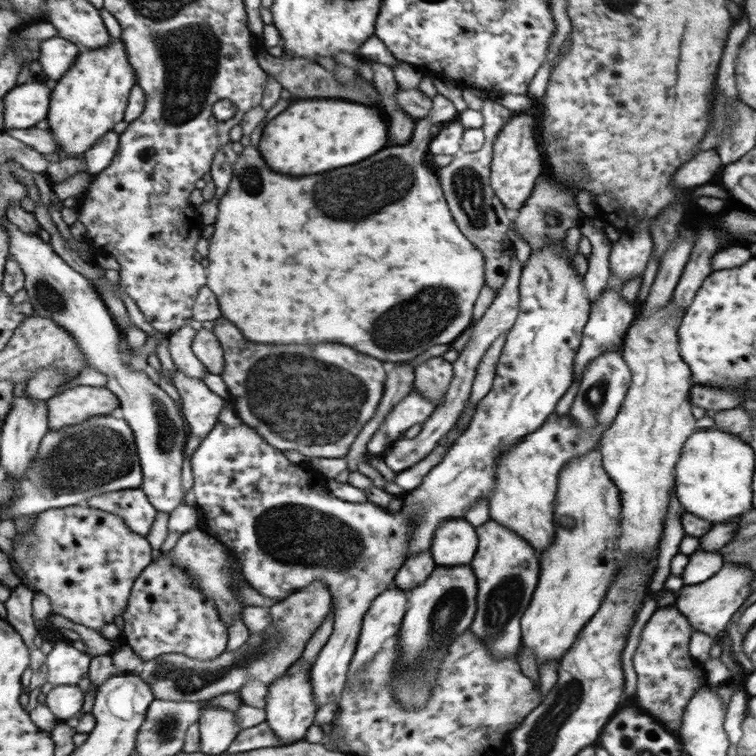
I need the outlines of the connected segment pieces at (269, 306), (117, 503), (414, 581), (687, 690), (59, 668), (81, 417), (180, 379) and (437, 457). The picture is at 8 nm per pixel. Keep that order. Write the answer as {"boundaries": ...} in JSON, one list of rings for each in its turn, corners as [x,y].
{"boundaries":[[[[436,94],[433,98],[433,111],[428,116],[418,119],[420,122],[415,124],[414,132],[408,143],[402,146],[384,147],[382,152],[378,152],[376,156],[370,156],[370,160],[358,162],[356,166],[348,166],[348,168],[340,168],[340,170],[332,170],[332,172],[316,174],[316,176],[300,176],[294,180],[284,174],[280,176],[266,166],[266,162],[258,154],[258,148],[254,148],[252,144],[245,146],[232,166],[232,180],[229,182],[227,192],[219,200],[218,214],[213,224],[214,233],[208,248],[209,289],[216,295],[220,310],[222,310],[222,317],[233,321],[235,325],[238,324],[238,328],[247,339],[258,344],[336,342],[336,344],[346,344],[350,348],[358,348],[358,352],[377,357],[386,364],[409,362],[414,356],[428,350],[430,344],[450,346],[450,340],[456,340],[468,328],[472,320],[472,306],[480,290],[484,288],[484,274],[486,274],[484,254],[465,233],[458,230],[459,225],[442,191],[440,178],[424,159],[426,152],[429,151],[428,144],[433,137],[430,127],[436,122],[456,119],[458,112],[454,106],[452,100]]],[[[143,488],[98,495],[87,506],[118,514],[130,530],[142,537],[147,537],[157,513]]],[[[431,551],[418,552],[417,555],[409,556],[404,566],[398,571],[394,587],[409,592],[420,586],[435,568],[436,564]]],[[[673,605],[657,608],[640,633],[632,659],[638,675],[633,703],[675,735],[681,730],[689,700],[709,681],[705,666],[690,658],[689,644],[693,633],[689,618],[680,609]]],[[[64,639],[54,644],[53,651],[46,659],[48,681],[55,687],[79,684],[86,674],[91,673],[93,658],[82,652],[73,643]]],[[[80,385],[51,398],[47,404],[51,431],[60,431],[93,417],[118,414],[120,402],[108,386]]],[[[178,368],[172,372],[172,384],[180,395],[182,412],[189,422],[190,433],[204,439],[218,424],[229,400],[214,394],[202,379],[188,376]]],[[[444,436],[437,442],[436,447],[431,450],[431,454],[427,458],[415,463],[414,466],[408,468],[408,470],[400,472],[400,474],[394,478],[394,482],[398,484],[398,486],[401,486],[406,493],[420,487],[425,480],[425,476],[428,475],[428,472],[433,471],[433,469],[445,459],[446,452],[449,450],[448,442],[450,442],[451,447],[455,440],[454,438],[450,440],[450,436]]]]}

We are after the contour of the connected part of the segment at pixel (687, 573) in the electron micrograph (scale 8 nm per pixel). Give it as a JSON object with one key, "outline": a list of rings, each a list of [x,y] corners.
{"outline":[[[698,548],[689,556],[689,562],[681,574],[685,586],[697,585],[714,576],[723,566],[723,554],[718,550],[706,552]]]}

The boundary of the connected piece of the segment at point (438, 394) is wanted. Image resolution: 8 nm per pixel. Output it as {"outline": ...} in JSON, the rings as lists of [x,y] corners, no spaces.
{"outline":[[[432,357],[430,360],[426,360],[426,362],[422,362],[422,364],[418,364],[416,368],[413,368],[415,374],[415,388],[416,391],[420,392],[422,397],[425,397],[426,401],[429,401],[431,404],[437,406],[441,406],[444,403],[445,397],[447,396],[447,389],[450,386],[450,380],[453,375],[453,367],[451,366],[451,362],[446,361],[441,357]]]}

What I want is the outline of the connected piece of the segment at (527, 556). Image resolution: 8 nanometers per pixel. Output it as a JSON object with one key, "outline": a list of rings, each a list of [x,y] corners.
{"outline":[[[488,520],[478,527],[478,532],[482,532],[482,552],[478,552],[474,564],[469,564],[477,578],[477,609],[469,630],[478,636],[478,640],[485,641],[498,660],[512,658],[514,654],[520,654],[520,618],[528,608],[538,582],[538,558],[534,548],[497,521]]]}

